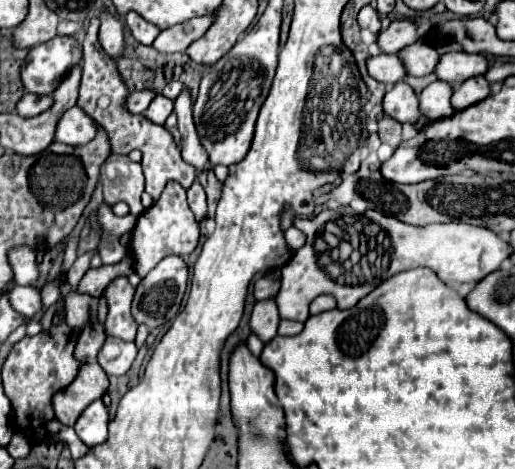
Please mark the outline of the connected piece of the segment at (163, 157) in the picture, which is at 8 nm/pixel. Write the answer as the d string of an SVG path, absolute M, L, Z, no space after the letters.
M91 17L85 39L81 43L83 79L81 79L81 87L79 87L77 107L81 107L93 121L103 125L103 129L109 133L113 153L129 155L129 151L133 151L133 149L139 149L143 153L141 165L143 165L143 173L145 173L145 191L153 197L153 201L159 199L161 191L165 189L165 185L169 181L177 181L177 183L181 183L183 189L189 189L189 185L193 185L193 181L197 177L193 171L193 165L183 161L179 145L173 141L171 133L163 125L151 123L145 115L131 115L125 109L125 97L129 91L119 77L115 61L101 49L99 41L97 41L97 31L99 31L99 19Z

